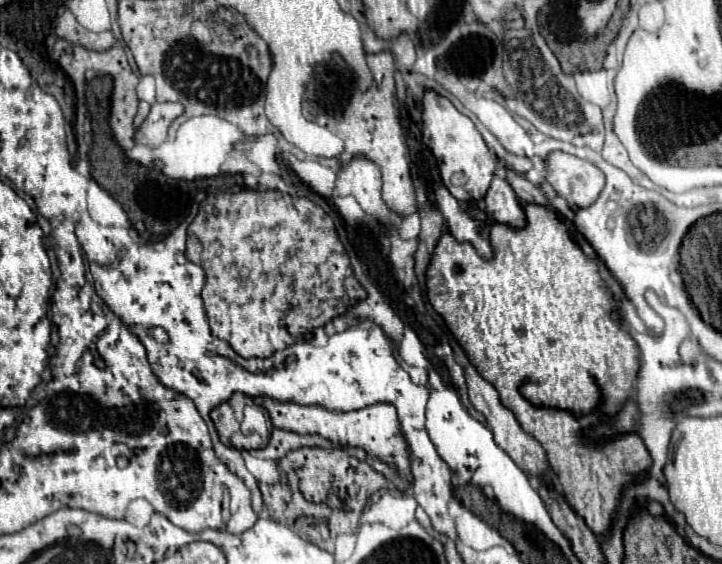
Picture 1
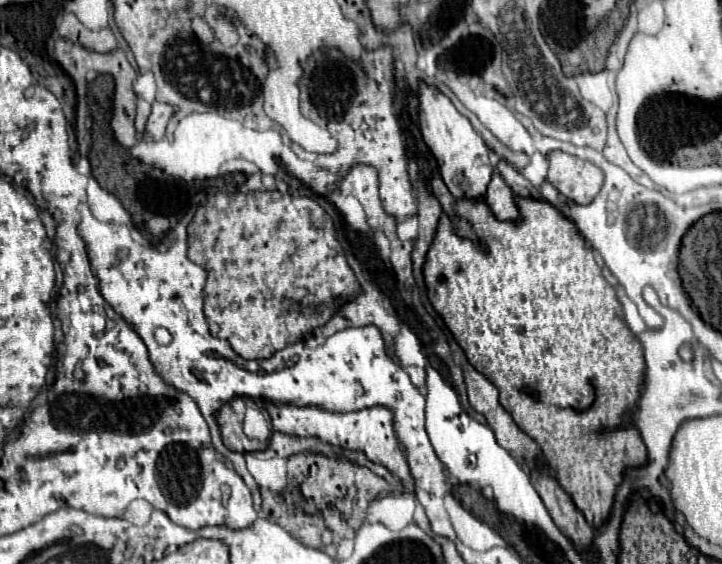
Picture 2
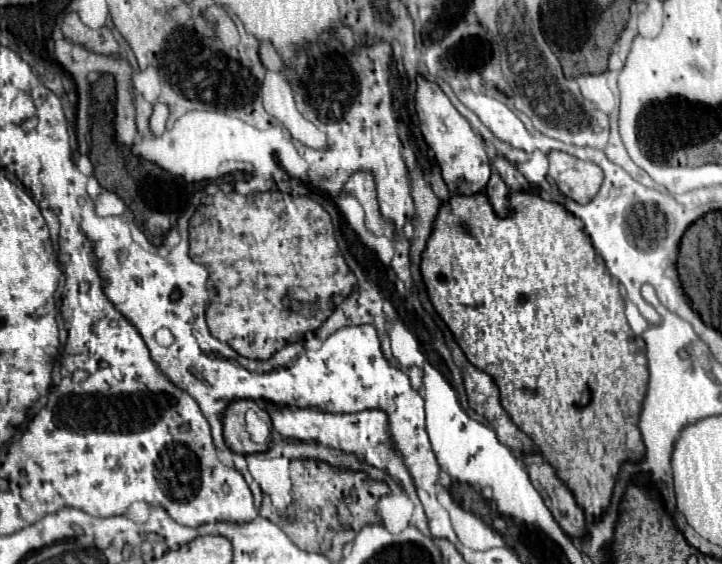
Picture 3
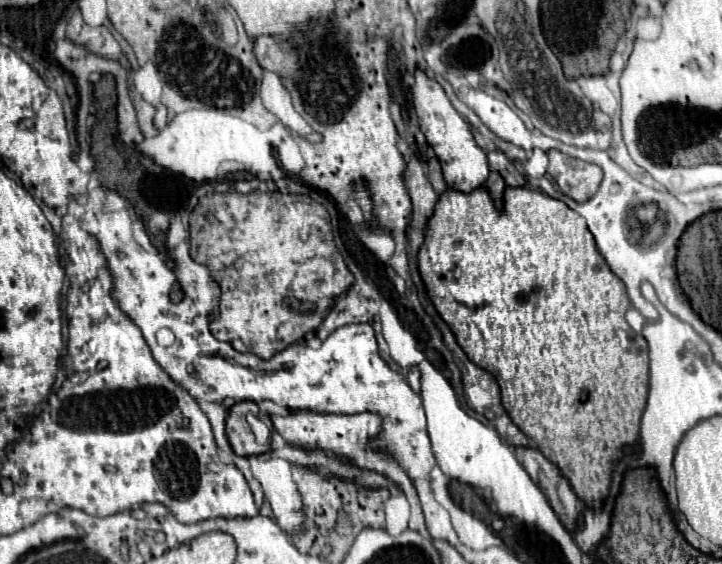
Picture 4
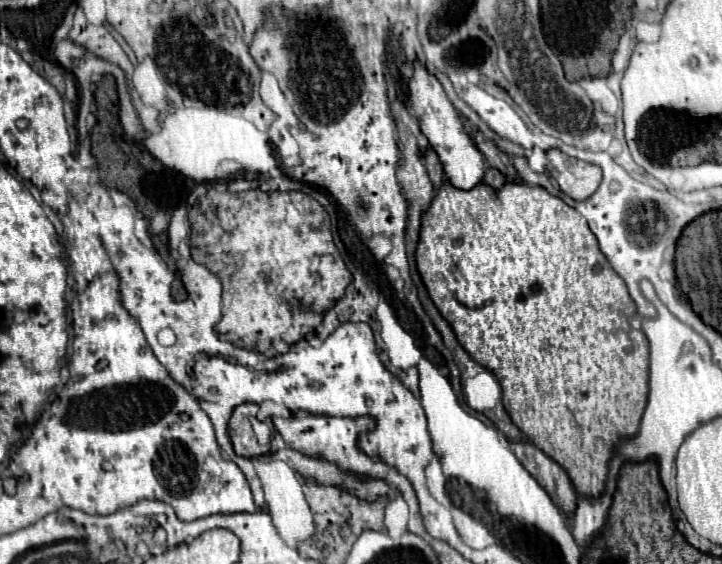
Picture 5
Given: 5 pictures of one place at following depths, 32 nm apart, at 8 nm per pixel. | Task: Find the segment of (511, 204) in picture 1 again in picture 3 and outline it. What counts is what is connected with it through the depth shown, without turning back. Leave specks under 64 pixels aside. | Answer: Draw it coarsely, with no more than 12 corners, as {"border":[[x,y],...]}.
{"border":[[498,172],[486,186],[486,196],[500,218],[512,214],[510,188]]}

